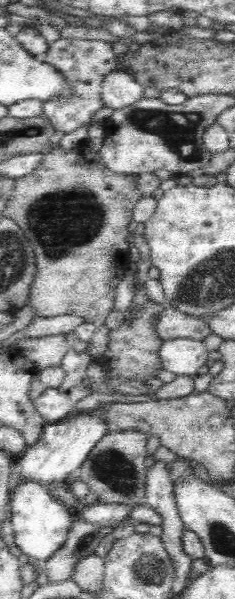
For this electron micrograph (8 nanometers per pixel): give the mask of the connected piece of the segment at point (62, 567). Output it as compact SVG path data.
M77 517L69 529L67 540L48 561L41 565L39 572L45 572L48 580L53 582L69 578L77 560L83 558L85 554L96 552L101 540L112 534L114 528L113 524L103 526Z

